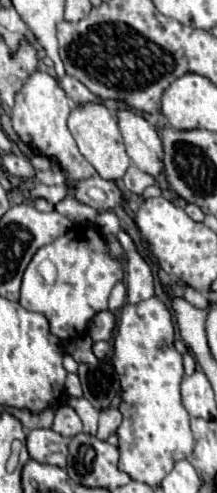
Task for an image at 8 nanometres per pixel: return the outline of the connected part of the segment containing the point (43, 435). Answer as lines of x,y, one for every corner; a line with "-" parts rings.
50,428
30,430
28,438
26,438
26,446
28,446
32,460
66,468
68,446
66,446
66,440
58,432
50,430

